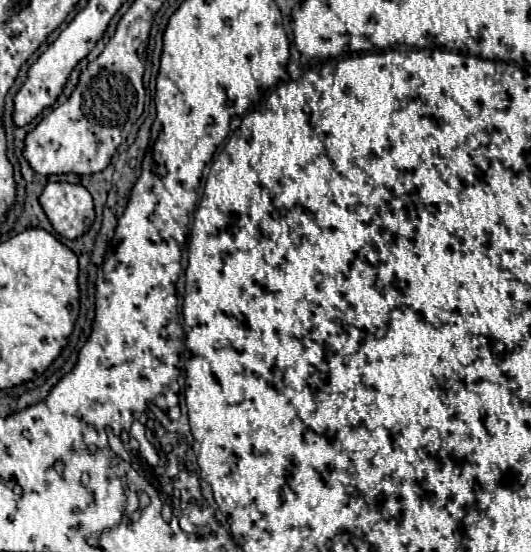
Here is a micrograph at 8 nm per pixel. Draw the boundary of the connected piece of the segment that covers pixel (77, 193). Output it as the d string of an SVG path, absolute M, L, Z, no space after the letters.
M67 181L47 183L39 201L51 225L67 239L81 237L95 221L93 197L83 185Z

